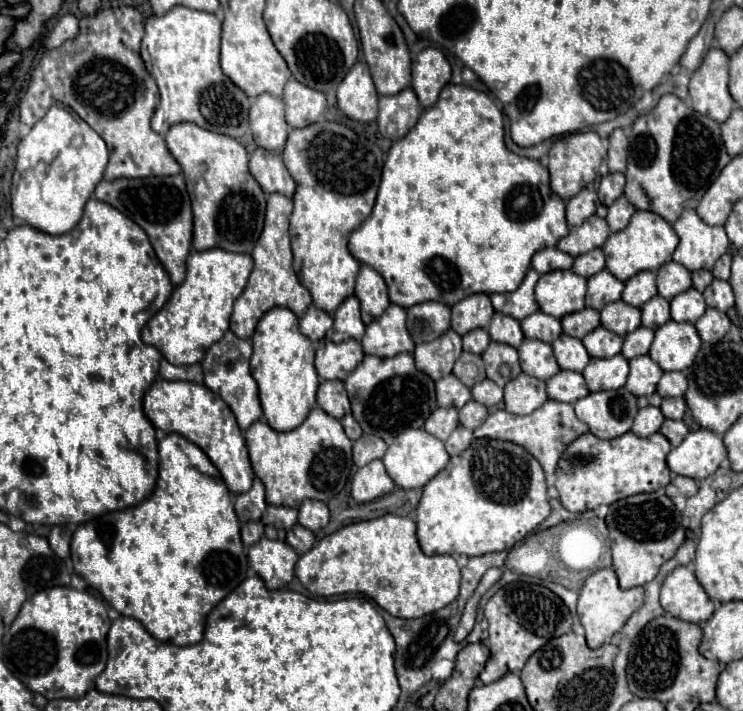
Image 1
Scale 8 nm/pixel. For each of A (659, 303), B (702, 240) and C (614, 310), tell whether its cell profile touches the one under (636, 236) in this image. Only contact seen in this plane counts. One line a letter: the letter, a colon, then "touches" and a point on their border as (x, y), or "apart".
A: apart
B: touches (678, 241)
C: apart

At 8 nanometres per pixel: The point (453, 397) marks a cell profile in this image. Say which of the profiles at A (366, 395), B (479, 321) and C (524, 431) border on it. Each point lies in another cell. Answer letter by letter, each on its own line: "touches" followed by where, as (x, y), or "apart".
A: touches (435, 394)
B: apart
C: apart

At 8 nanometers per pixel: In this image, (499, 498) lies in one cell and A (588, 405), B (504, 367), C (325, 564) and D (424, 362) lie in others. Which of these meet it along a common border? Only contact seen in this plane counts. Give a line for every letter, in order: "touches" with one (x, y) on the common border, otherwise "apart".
A: apart
B: apart
C: touches (421, 548)
D: apart

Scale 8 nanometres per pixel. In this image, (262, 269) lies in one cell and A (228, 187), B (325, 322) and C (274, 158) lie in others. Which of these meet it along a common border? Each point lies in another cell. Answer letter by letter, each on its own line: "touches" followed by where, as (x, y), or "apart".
A: touches (262, 225)
B: touches (305, 310)
C: touches (280, 193)

